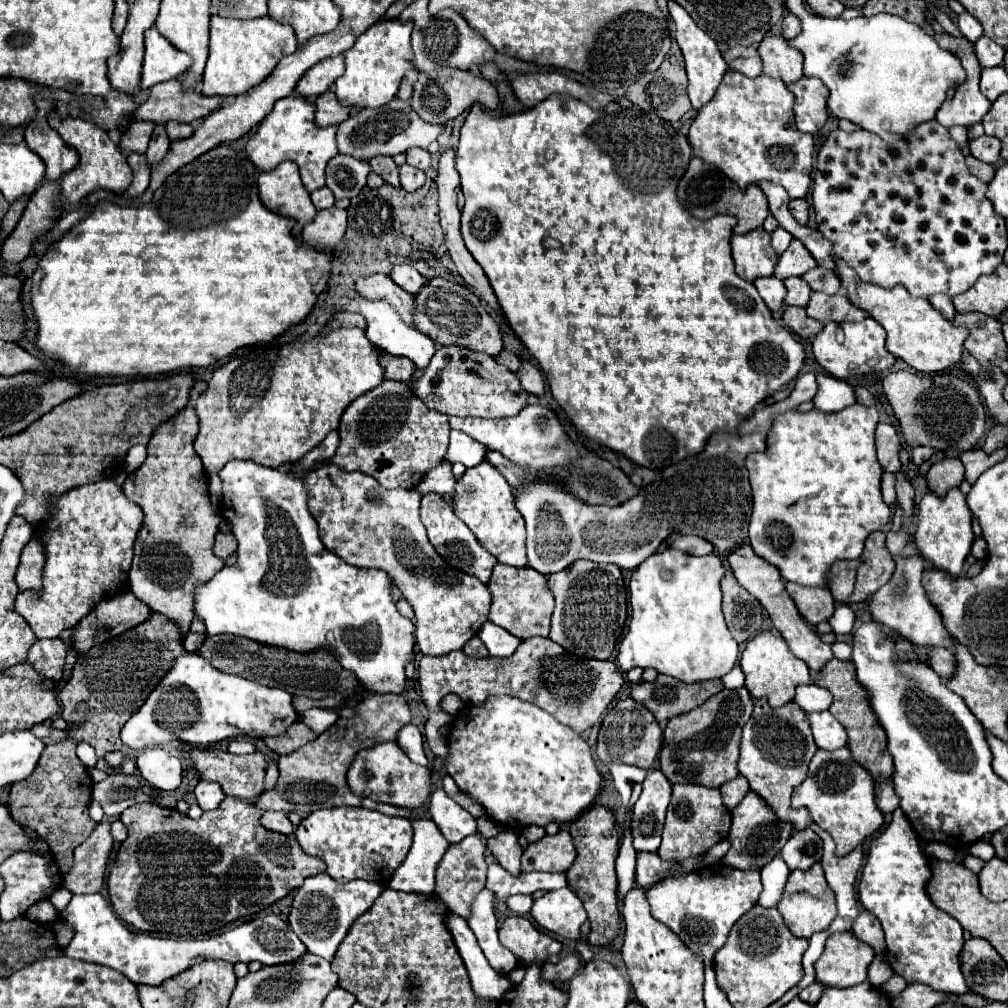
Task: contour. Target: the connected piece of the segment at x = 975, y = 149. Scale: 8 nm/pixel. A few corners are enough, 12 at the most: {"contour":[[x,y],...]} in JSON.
{"contour":[[988,135],[970,141],[970,153],[994,165],[1000,141]]}

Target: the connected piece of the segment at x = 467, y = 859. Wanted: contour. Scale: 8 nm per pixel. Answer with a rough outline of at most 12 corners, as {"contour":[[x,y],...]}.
{"contour":[[480,835],[450,845],[436,895],[470,917],[488,865]]}

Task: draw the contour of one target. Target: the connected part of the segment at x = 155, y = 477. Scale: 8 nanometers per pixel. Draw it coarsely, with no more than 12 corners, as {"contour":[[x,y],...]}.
{"contour":[[194,407],[162,423],[124,495],[144,511],[128,585],[194,619],[224,567],[222,517],[192,447]]}

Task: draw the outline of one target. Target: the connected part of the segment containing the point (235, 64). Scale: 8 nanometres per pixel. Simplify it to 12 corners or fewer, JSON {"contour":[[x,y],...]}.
{"contour":[[268,15],[210,19],[202,93],[242,95],[294,53]]}

